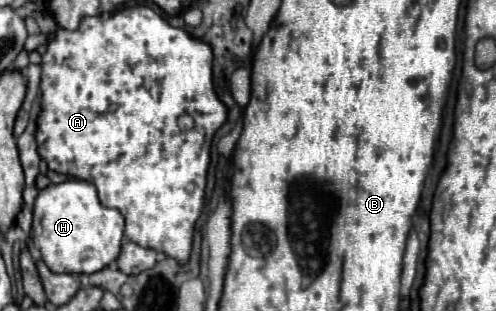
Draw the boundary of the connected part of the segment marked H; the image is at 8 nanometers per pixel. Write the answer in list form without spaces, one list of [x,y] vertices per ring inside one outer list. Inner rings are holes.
[[[66,180],[46,186],[36,196],[30,235],[54,274],[92,274],[118,258],[124,240],[124,216],[104,208],[90,182]]]

